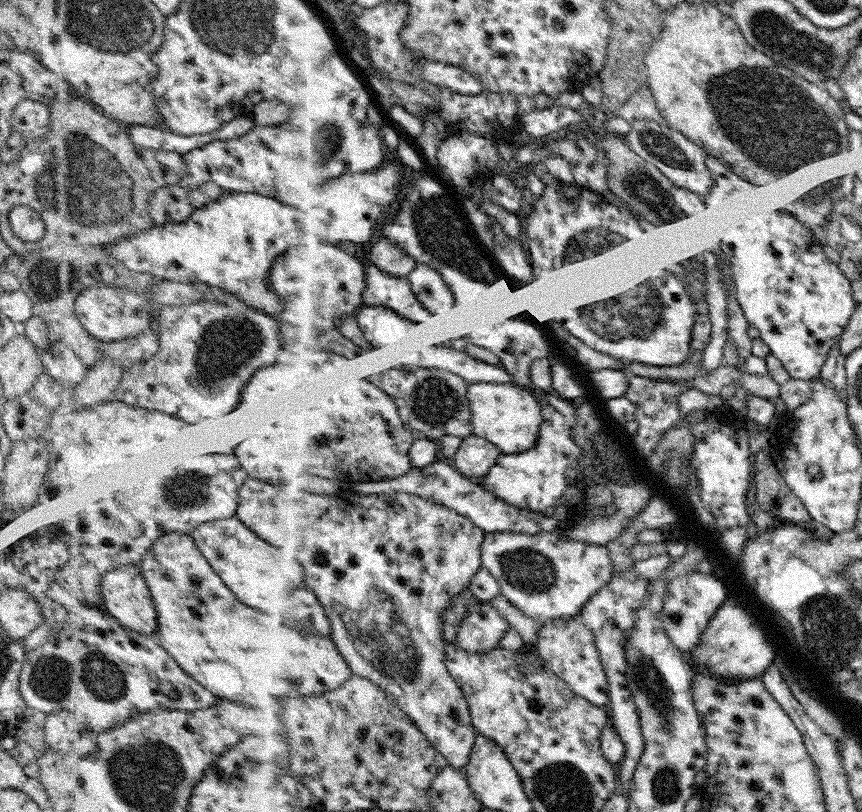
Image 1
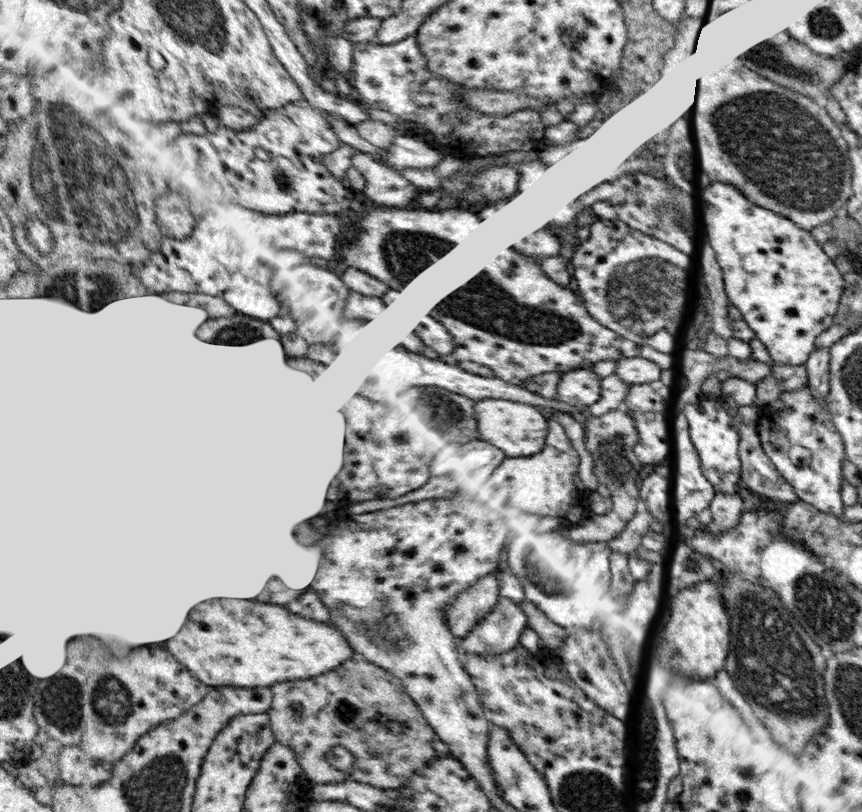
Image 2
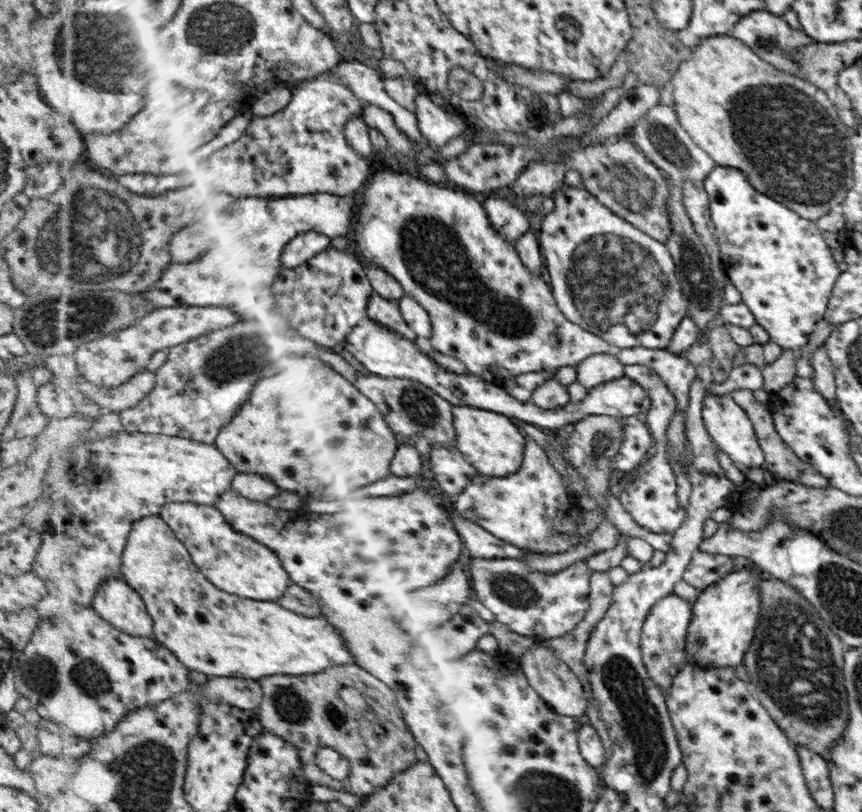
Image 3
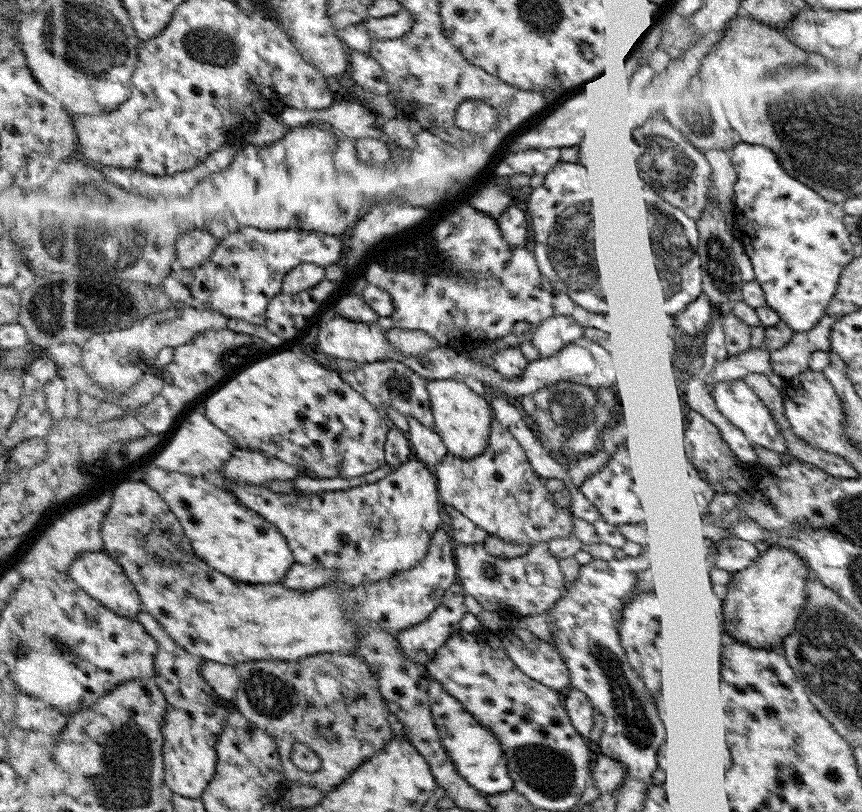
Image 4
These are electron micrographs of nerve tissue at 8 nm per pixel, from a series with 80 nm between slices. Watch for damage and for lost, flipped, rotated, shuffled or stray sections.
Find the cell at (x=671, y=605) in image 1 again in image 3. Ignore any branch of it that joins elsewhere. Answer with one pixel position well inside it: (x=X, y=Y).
(x=664, y=639)

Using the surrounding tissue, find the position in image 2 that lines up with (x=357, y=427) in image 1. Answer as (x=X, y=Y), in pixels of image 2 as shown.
(x=364, y=449)

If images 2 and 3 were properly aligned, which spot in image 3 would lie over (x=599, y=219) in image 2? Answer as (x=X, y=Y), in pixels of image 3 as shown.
(x=568, y=189)

